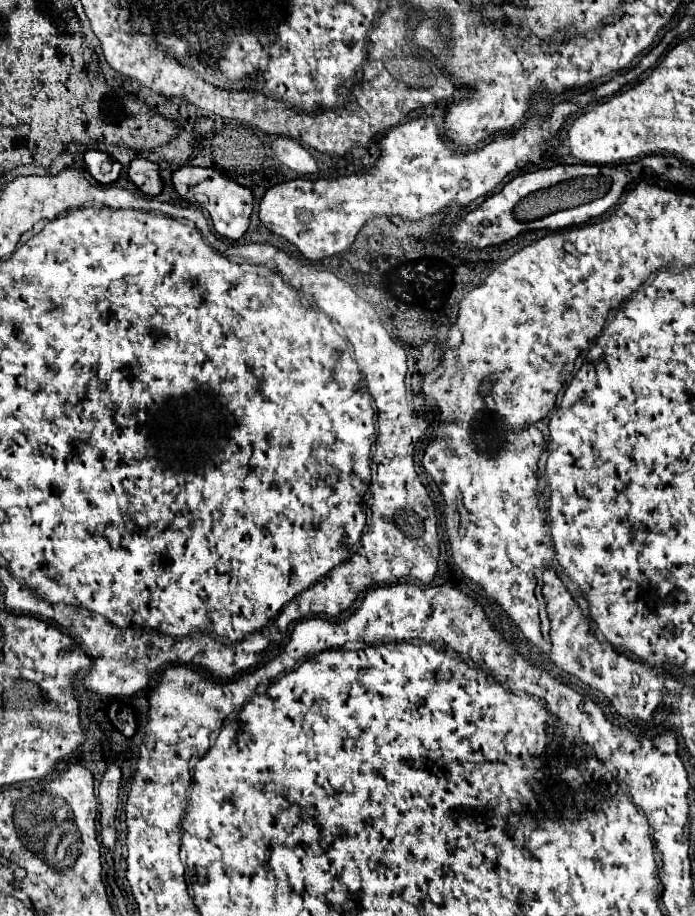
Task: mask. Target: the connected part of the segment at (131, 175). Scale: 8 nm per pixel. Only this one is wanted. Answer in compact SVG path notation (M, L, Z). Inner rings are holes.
M134 159L128 169L128 179L146 195L158 195L162 191L162 181L158 175L158 165L146 159Z

